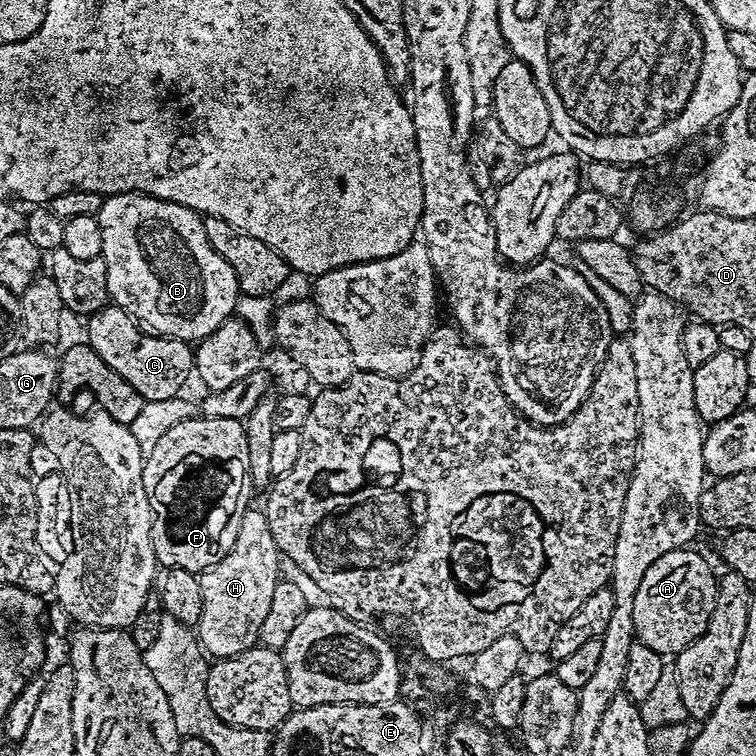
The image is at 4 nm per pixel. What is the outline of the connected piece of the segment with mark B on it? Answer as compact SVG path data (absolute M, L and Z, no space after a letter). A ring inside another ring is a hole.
M119 192L101 199L98 219L102 230L100 255L106 262L106 286L111 303L145 329L171 336L173 340L199 342L235 313L236 299L241 295L238 278L230 262L210 246L201 213L142 192Z

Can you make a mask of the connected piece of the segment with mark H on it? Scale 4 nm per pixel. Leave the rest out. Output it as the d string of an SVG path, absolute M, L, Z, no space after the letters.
M249 507L240 519L234 546L217 564L199 573L202 586L202 618L198 639L209 657L237 656L259 641L262 618L270 610L274 586L282 578L282 553L270 534L270 522L259 507Z

